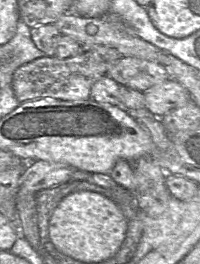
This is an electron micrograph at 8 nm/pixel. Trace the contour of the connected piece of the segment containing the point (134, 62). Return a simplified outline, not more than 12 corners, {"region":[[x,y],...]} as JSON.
{"region":[[122,57],[105,76],[140,92],[170,78],[161,63]]}

